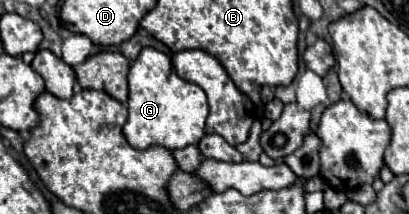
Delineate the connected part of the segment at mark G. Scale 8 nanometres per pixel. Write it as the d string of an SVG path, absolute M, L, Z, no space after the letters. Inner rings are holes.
M143 48L131 64L127 108L129 118L123 126L123 134L137 150L145 150L149 146L177 150L189 144L199 144L205 136L205 120L209 114L205 92L201 86L181 80L171 66L171 58L155 48Z

